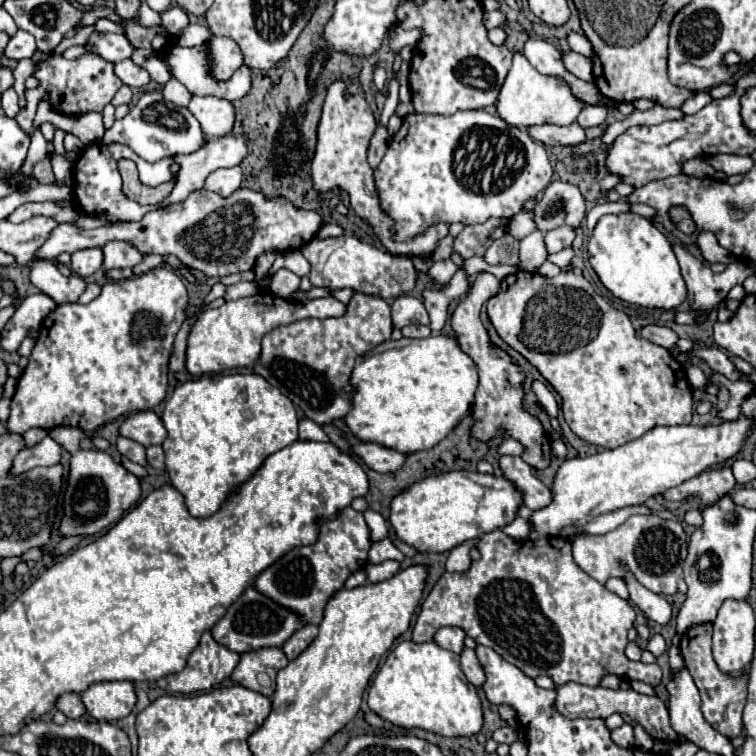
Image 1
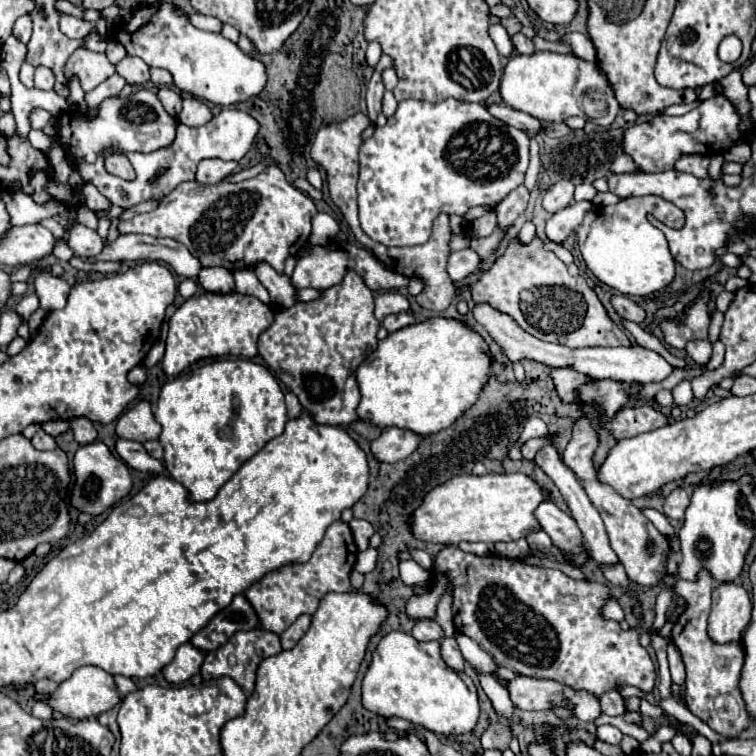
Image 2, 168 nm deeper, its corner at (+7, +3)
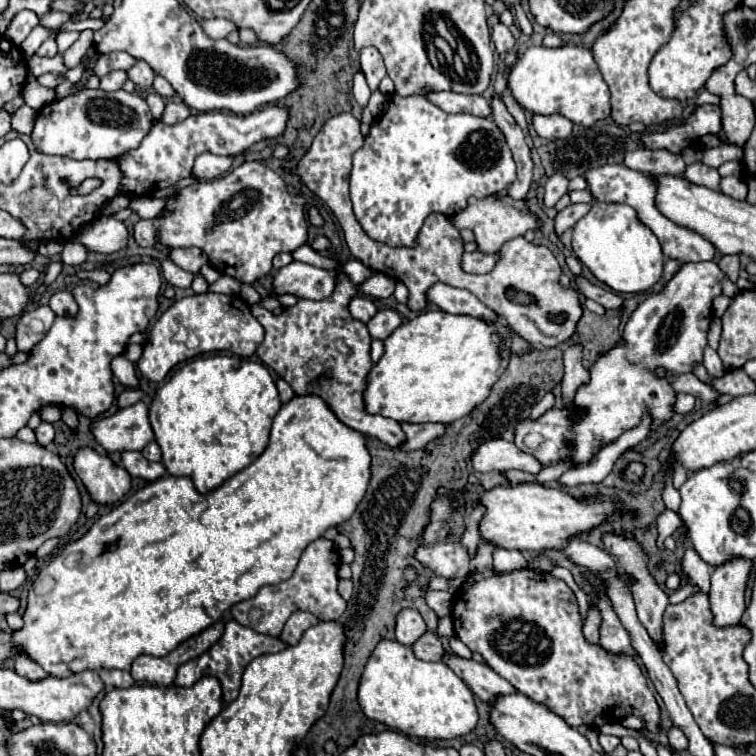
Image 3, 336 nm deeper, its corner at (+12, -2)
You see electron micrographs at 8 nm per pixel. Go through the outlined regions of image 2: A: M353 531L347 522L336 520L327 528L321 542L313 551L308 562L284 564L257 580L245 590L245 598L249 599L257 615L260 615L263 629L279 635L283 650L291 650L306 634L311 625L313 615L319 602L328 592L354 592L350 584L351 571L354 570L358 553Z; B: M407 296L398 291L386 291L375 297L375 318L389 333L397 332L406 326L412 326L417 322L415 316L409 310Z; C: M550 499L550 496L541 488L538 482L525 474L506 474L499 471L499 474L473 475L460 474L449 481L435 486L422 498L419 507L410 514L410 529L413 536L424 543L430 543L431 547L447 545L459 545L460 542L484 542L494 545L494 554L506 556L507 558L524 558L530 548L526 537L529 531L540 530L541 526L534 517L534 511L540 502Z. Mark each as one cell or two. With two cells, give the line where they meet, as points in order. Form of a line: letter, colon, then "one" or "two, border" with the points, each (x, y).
A: two, border (310, 616), (307, 613), (299, 615), (278, 634)
B: two, border (409, 312), (391, 313), (382, 322)
C: two, border (525, 537), (507, 541), (501, 540), (494, 545)

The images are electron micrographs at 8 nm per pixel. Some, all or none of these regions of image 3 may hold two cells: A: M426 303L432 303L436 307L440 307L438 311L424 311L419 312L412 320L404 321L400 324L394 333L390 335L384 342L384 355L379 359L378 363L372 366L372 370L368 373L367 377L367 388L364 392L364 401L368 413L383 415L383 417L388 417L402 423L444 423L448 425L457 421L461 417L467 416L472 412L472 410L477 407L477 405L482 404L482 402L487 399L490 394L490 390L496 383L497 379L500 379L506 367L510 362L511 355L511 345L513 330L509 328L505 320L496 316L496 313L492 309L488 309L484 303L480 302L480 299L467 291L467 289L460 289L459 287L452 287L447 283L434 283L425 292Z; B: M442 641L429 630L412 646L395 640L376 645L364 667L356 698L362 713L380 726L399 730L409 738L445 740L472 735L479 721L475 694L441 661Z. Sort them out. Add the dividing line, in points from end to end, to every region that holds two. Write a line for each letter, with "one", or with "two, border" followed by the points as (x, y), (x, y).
A: two, border (440, 309), (455, 314), (469, 314), (488, 321), (499, 318)
B: two, border (411, 646), (411, 651), (421, 660), (440, 660)

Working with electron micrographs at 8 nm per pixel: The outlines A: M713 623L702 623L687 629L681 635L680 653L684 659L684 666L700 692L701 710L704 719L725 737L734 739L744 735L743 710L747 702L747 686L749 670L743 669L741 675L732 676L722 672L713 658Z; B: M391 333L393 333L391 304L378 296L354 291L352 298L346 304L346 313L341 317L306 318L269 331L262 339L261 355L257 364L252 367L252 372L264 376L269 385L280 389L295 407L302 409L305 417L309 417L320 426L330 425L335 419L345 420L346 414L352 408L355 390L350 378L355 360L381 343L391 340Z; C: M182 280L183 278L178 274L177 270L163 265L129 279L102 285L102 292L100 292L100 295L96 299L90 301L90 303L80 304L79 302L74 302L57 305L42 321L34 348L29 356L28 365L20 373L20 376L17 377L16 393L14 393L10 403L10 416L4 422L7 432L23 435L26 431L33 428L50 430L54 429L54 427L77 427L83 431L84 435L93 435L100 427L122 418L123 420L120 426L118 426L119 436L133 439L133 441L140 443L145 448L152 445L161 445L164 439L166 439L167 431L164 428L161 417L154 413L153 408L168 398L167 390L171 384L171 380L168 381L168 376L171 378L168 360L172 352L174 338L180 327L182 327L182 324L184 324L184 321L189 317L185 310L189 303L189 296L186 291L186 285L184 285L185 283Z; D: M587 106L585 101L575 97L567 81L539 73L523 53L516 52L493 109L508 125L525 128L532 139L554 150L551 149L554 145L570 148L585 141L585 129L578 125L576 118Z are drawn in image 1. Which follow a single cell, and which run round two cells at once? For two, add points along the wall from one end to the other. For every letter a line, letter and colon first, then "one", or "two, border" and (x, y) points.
A: one
B: one
C: two, border (152, 410), (138, 410), (122, 418)
D: two, border (575, 122), (563, 125), (550, 123), (530, 124), (525, 128)

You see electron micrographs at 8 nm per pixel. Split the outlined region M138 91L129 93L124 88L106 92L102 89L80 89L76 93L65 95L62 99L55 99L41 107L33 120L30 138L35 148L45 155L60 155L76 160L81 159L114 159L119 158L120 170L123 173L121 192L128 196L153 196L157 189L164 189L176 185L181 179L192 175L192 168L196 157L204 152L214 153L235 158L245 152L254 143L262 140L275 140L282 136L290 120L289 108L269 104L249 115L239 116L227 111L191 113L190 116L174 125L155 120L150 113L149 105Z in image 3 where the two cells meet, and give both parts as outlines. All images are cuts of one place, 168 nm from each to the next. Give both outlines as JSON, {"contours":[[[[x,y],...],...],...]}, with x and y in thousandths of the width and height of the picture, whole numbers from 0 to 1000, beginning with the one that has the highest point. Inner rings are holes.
{"contours":[[[[110,116],[102,118],[101,123],[86,126],[82,131],[74,130],[49,147],[40,175],[42,189],[60,205],[79,205],[101,212],[159,209],[167,200],[185,192],[187,184],[196,177],[197,169],[201,169],[205,160],[190,126],[183,128],[183,124],[183,120],[171,123],[164,120],[164,116],[148,122],[135,120],[132,116]]],[[[356,138],[329,152],[316,153],[300,147],[253,149],[251,153],[230,165],[205,159],[196,177],[187,184],[185,192],[167,200],[157,209],[163,229],[160,254],[169,259],[202,259],[208,250],[233,245],[239,237],[254,231],[259,208],[270,201],[311,209],[324,201],[336,189],[347,185],[364,185],[373,180],[384,159],[382,143]]]]}

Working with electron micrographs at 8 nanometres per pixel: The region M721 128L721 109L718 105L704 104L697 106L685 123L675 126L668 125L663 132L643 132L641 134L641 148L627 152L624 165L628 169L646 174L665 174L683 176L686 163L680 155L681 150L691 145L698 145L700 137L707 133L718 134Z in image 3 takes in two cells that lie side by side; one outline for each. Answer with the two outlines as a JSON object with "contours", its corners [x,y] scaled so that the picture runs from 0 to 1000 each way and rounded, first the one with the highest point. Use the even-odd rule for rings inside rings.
{"contours":[[[[931,138],[922,140],[906,163],[884,165],[877,175],[851,175],[848,190],[856,197],[884,197],[899,204],[901,198],[914,192],[923,192],[926,181],[935,176],[950,177],[954,169],[954,144],[950,139]]],[[[848,194],[829,201],[825,218],[847,229],[903,233],[909,218],[902,210],[899,204],[889,202],[884,197]]]]}

